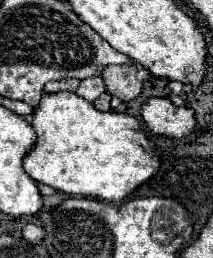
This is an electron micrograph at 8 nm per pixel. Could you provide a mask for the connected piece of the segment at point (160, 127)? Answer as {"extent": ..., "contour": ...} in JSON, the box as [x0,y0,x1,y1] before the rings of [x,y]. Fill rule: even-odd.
{"extent":[141,97,195,139],"contour":[[[163,97],[149,99],[143,105],[141,115],[153,135],[181,139],[181,137],[189,135],[195,127],[193,109],[177,107],[169,99],[163,99]]]}

